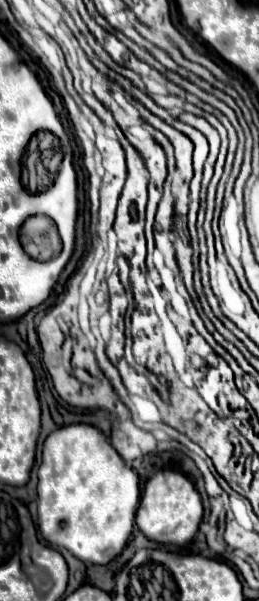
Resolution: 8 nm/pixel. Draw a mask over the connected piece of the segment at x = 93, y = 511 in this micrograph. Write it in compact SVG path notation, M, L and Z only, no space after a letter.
M67 424L53 430L43 442L43 460L39 466L37 512L41 536L59 548L67 548L73 556L87 564L109 564L125 548L141 498L137 472L117 454L107 436L93 424Z

